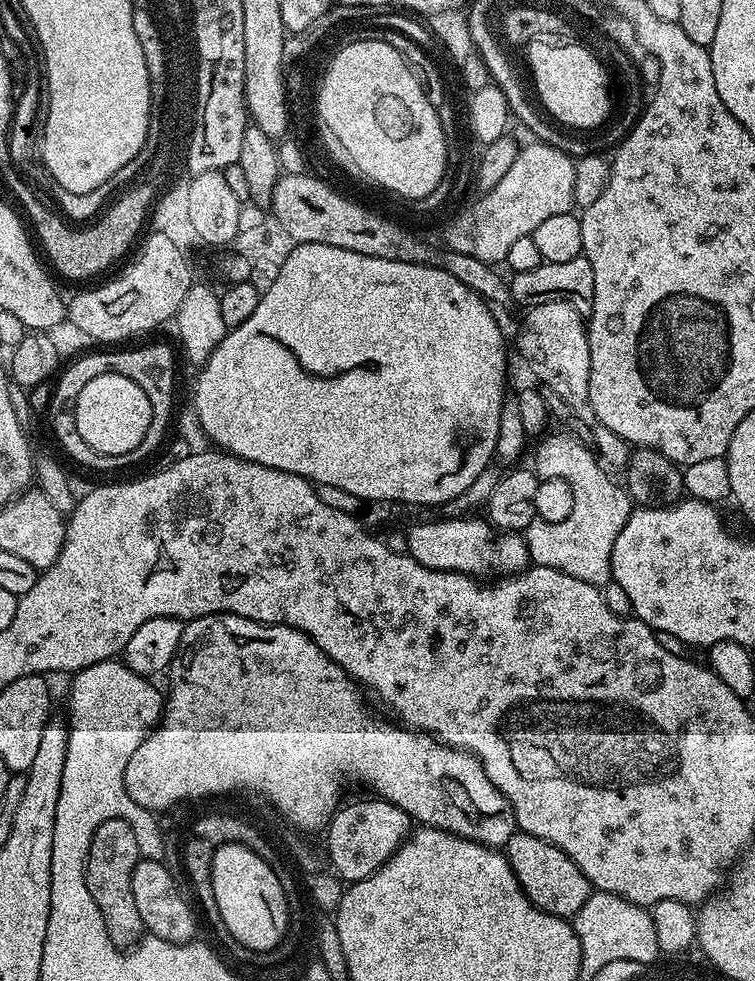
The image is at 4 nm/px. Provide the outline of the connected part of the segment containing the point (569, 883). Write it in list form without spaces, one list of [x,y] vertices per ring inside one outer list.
[[[517,830],[502,851],[508,857],[508,865],[516,875],[526,898],[539,912],[574,918],[578,910],[582,910],[582,902],[586,902],[586,898],[594,891],[592,883],[582,874],[582,870],[578,870],[576,863],[565,852],[558,850],[558,846],[542,838]]]

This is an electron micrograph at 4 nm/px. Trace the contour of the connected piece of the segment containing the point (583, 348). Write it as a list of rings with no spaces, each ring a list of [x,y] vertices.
[[[546,302],[531,305],[516,338],[516,346],[528,364],[531,372],[545,385],[549,393],[554,392],[561,402],[572,412],[572,417],[577,423],[589,428],[597,425],[596,415],[590,406],[590,350],[585,317],[578,314],[574,306],[566,302]]]

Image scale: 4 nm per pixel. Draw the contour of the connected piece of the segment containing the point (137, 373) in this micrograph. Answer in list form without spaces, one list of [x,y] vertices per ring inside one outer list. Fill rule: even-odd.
[[[144,344],[141,348],[128,348],[132,346],[120,346],[117,352],[92,352],[89,356],[80,356],[68,369],[65,367],[59,373],[58,384],[64,388],[78,390],[86,386],[86,382],[94,382],[104,372],[122,374],[130,378],[150,398],[150,410],[152,411],[152,421],[150,430],[146,438],[141,442],[140,447],[128,452],[122,457],[123,463],[140,464],[160,443],[165,443],[164,431],[168,428],[168,419],[172,416],[172,395],[176,392],[176,356],[172,353],[172,348],[168,344]],[[64,372],[64,373],[63,373]]]

